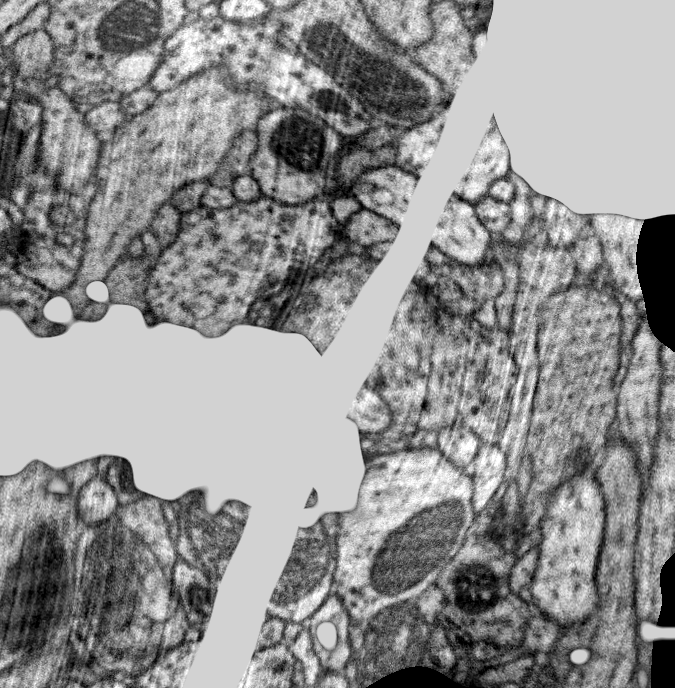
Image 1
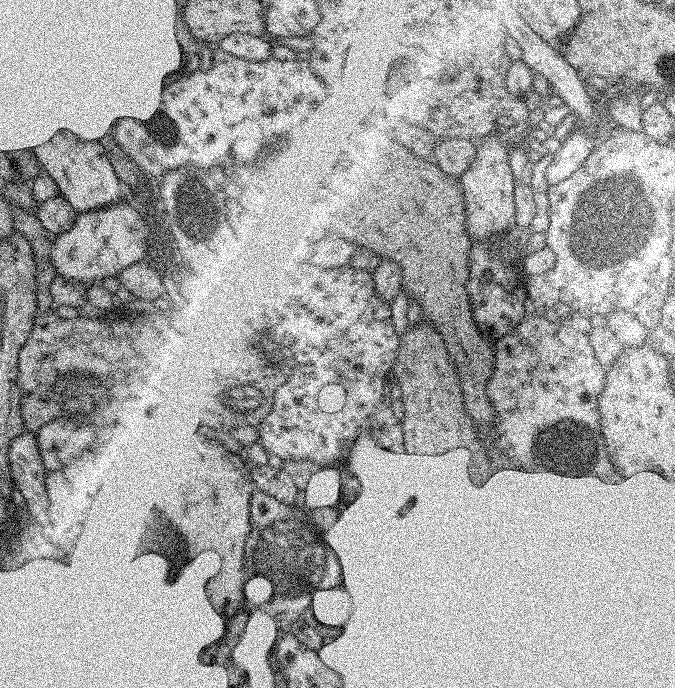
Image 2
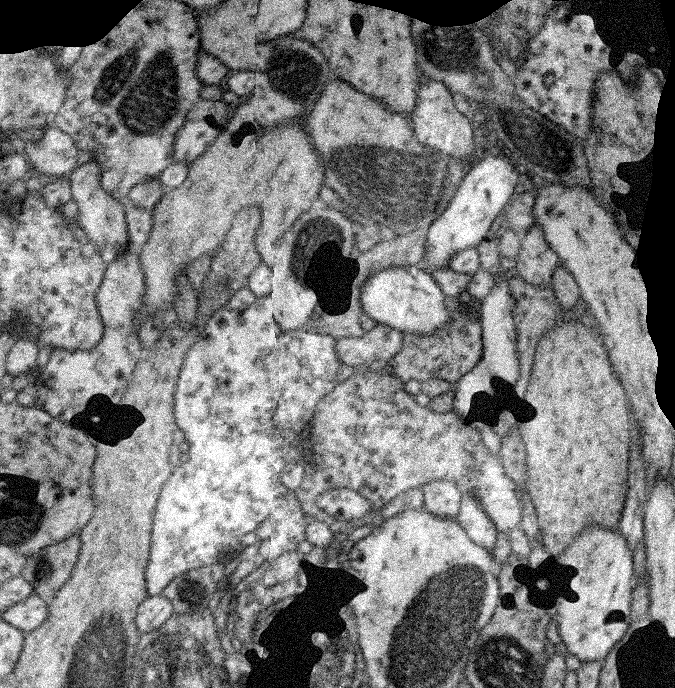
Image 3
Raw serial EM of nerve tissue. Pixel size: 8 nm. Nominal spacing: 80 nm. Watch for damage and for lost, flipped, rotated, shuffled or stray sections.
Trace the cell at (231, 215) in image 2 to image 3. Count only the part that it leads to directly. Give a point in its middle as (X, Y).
(74, 678)

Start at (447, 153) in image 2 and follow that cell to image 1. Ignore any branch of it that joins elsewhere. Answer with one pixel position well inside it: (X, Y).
(106, 117)

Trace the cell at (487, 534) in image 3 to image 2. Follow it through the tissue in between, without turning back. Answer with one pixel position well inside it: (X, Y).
(25, 470)

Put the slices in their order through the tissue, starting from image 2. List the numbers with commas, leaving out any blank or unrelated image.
2, 1, 3

